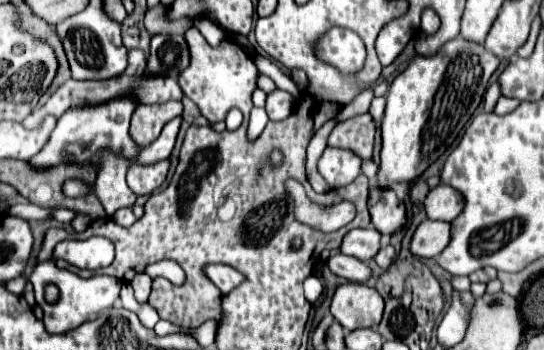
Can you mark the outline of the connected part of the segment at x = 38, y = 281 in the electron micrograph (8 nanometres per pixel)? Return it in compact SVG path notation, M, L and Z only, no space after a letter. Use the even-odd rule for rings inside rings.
M44 261L44 263L38 263L30 275L30 281L34 285L34 295L36 295L36 303L42 307L44 311L44 327L48 333L66 333L66 331L72 331L76 329L78 325L82 325L84 321L96 317L100 311L104 309L110 309L112 303L118 299L120 295L120 287L122 283L118 279L112 279L108 275L94 275L90 279L82 279L66 269L58 269L52 261ZM48 283L54 283L58 289L60 289L60 299L58 303L54 305L48 305L42 297L42 289L48 285Z

